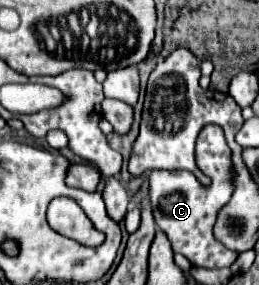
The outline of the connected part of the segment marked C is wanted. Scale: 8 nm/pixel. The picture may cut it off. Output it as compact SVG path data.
M152 171L148 175L148 183L150 183L148 189L154 221L158 229L162 229L168 235L174 253L184 255L194 267L206 267L206 269L222 269L234 263L236 253L226 249L212 237L216 211L234 193L234 183L228 175L224 179L214 181L210 187L202 187L190 171Z

